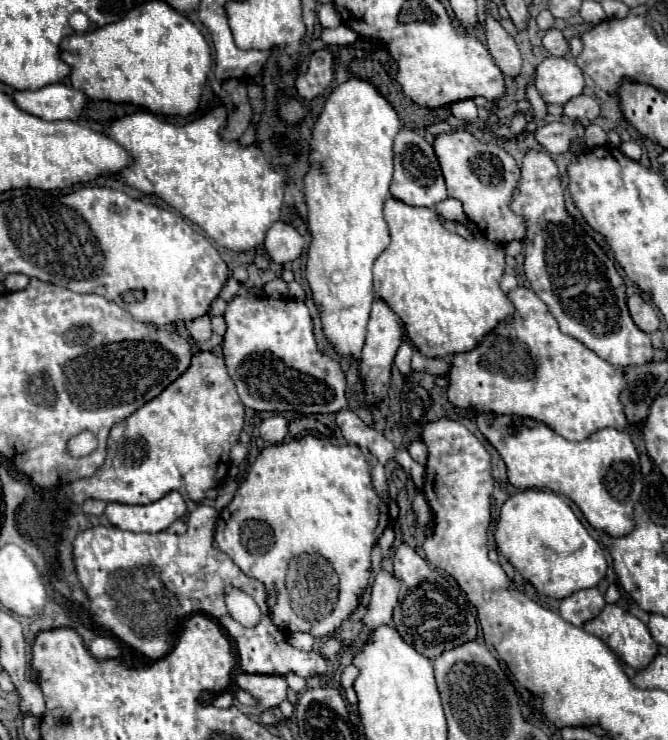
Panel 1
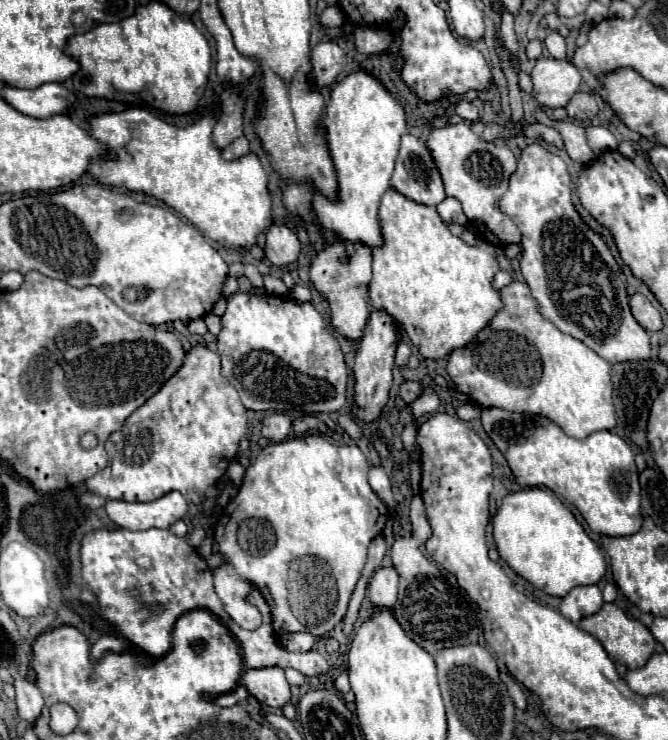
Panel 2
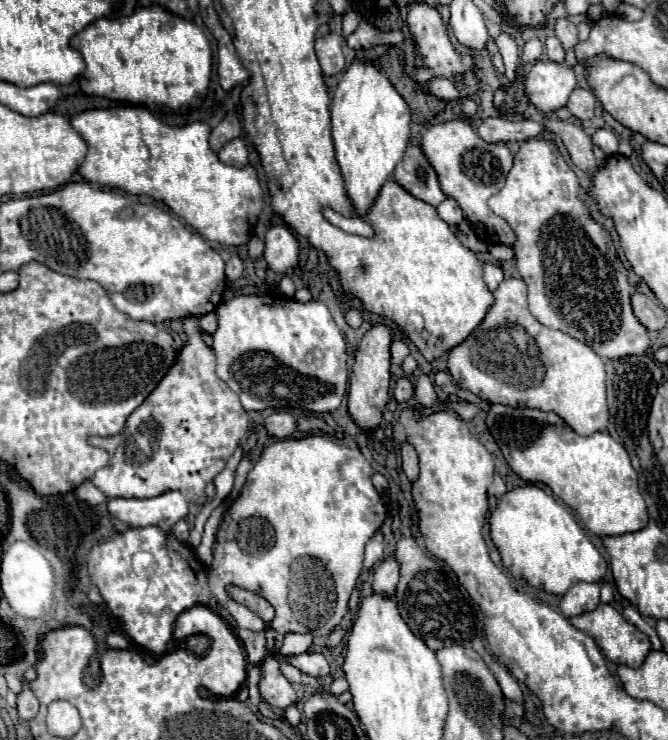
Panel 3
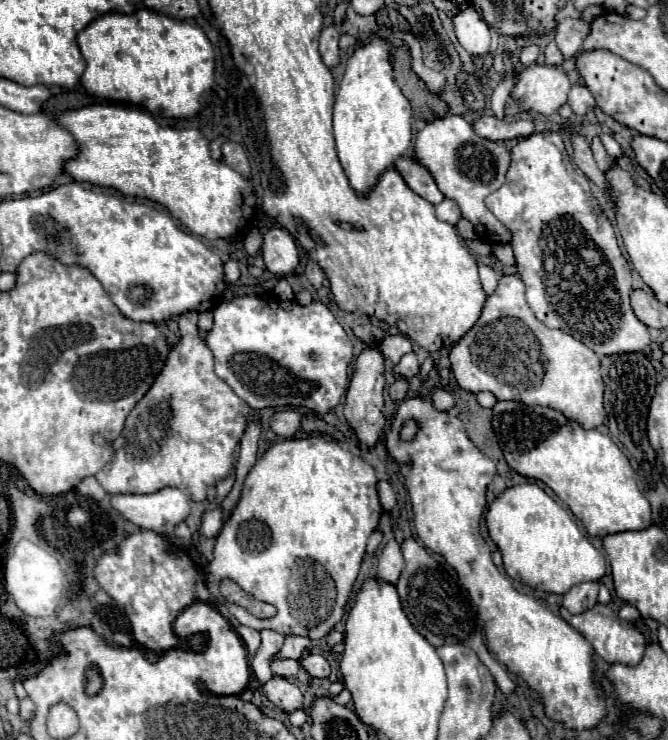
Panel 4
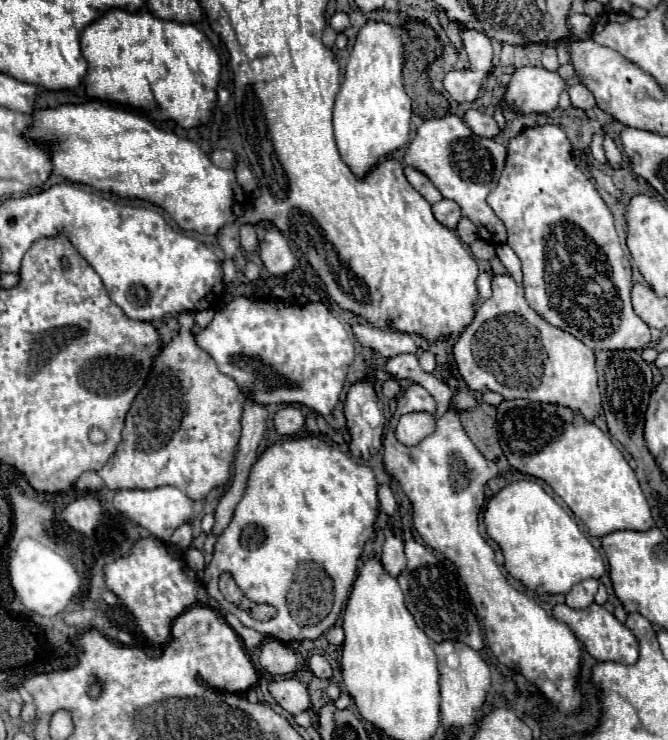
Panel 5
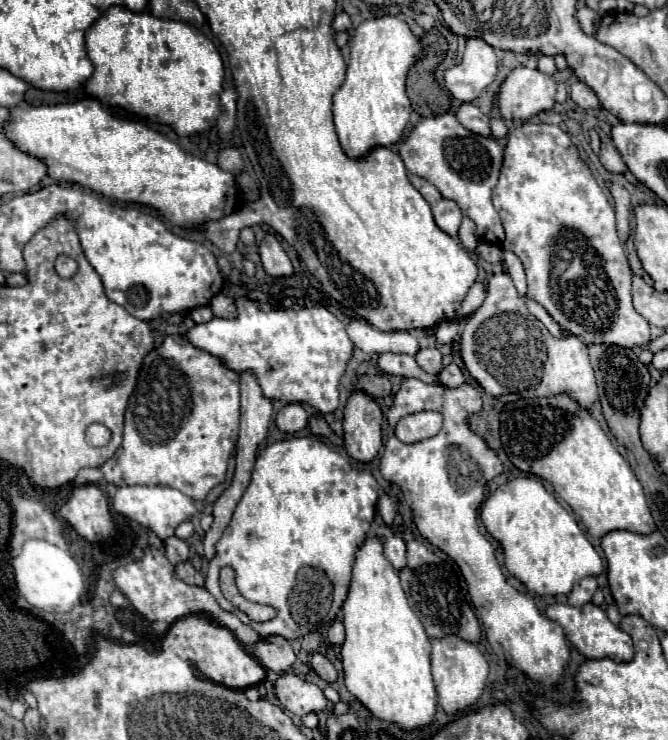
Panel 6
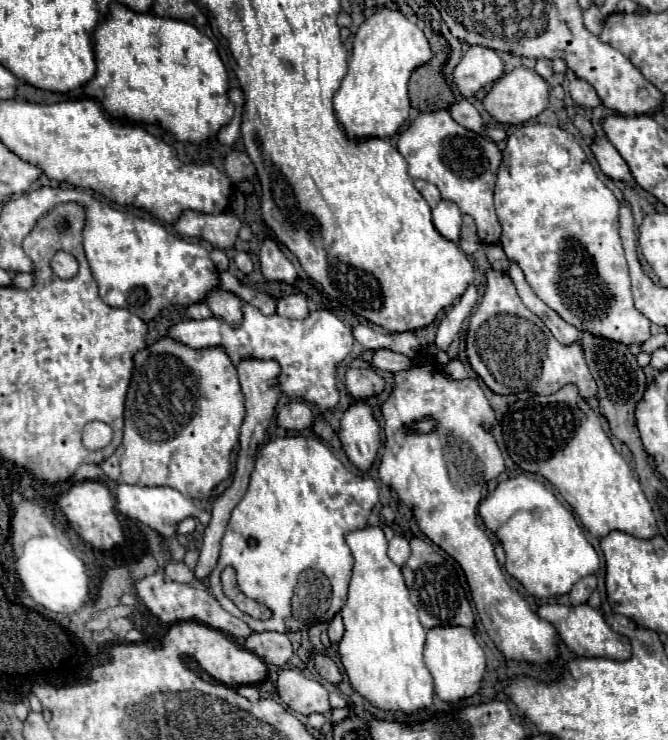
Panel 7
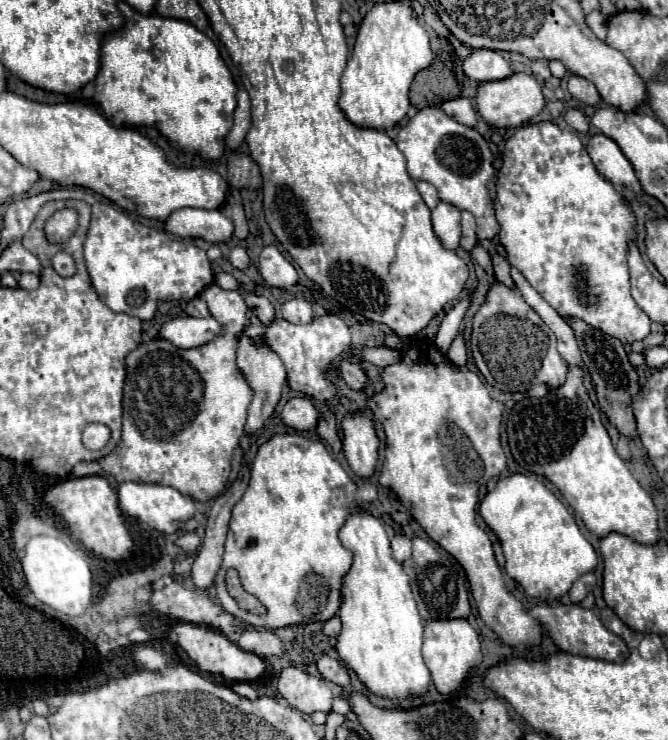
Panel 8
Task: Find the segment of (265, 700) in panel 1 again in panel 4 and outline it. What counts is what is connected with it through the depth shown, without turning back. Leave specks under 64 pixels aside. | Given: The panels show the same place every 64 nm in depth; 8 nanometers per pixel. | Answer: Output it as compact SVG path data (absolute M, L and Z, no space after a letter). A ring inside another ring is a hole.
M288 636L284 640L284 646L280 648L280 656L284 658L292 658L292 656L302 656L302 652L306 650L306 646L310 646L308 638L300 638L300 636ZM274 676L272 680L268 680L264 684L262 690L268 696L268 700L274 702L284 712L294 712L294 710L302 708L302 702L304 702L302 690L298 688L296 682L290 682L288 678Z

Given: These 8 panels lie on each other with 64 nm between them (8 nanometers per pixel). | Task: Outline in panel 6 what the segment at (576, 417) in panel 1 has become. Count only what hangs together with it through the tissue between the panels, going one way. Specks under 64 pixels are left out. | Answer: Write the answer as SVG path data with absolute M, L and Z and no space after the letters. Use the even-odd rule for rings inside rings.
M506 272L488 278L488 294L482 306L466 320L460 354L472 378L492 396L516 392L536 398L568 392L584 408L590 408L598 400L594 370L588 362L588 346L576 336L554 338L546 326L528 312Z

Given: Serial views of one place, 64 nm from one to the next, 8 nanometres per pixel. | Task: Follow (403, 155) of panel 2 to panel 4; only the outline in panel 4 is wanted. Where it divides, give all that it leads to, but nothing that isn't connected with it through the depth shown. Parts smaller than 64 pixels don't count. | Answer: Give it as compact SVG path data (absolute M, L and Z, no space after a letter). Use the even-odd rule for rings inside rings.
M406 158L402 162L396 162L396 168L400 170L400 174L404 176L406 184L420 194L424 200L428 200L430 204L440 204L444 200L444 194L438 190L434 178L430 176L430 172L420 166L414 158Z

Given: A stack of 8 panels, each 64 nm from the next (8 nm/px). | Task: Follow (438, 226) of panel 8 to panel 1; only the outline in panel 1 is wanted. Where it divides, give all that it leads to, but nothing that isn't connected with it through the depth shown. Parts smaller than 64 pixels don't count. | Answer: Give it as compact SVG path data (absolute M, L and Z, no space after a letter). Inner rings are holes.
M446 198L442 200L438 206L436 206L436 212L444 218L444 220L454 220L454 222L462 222L466 224L468 218L462 210L462 204L456 200L456 198Z

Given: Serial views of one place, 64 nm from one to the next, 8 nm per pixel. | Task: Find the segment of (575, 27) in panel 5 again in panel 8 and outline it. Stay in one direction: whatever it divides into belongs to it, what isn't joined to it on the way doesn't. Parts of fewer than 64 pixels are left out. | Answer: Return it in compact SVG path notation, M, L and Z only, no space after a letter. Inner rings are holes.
M592 12L586 16L586 22L592 24L592 32L600 38L600 40L606 40L606 16L602 12Z

